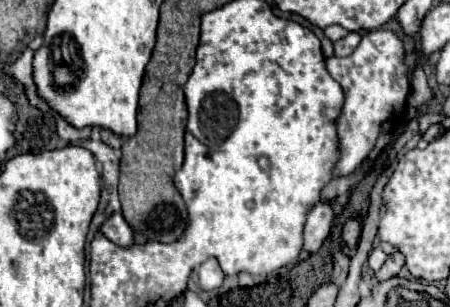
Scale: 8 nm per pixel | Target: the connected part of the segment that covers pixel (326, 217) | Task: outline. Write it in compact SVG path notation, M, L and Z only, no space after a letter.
M321 200L319 204L315 204L305 222L303 248L309 252L317 252L321 248L323 240L329 236L329 232L333 228L333 220L335 220L335 212L331 206L331 200Z

